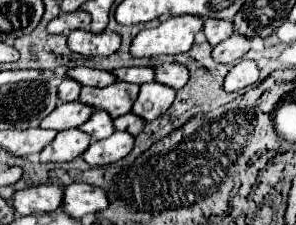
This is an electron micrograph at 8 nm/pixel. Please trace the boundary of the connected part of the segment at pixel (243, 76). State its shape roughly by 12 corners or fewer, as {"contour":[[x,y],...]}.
{"contour":[[241,59],[225,77],[225,91],[255,85],[257,63]]}

